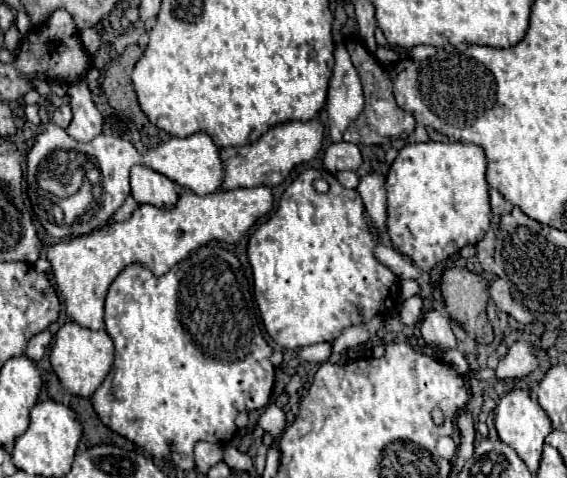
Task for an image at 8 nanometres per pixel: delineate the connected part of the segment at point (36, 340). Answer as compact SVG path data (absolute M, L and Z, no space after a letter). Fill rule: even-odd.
M45 329L45 331L37 333L37 335L29 341L25 355L27 355L29 359L33 359L33 361L39 361L39 359L43 357L43 353L45 353L47 345L51 343L51 339L53 339L53 335L51 335L51 331L49 331L49 329Z

